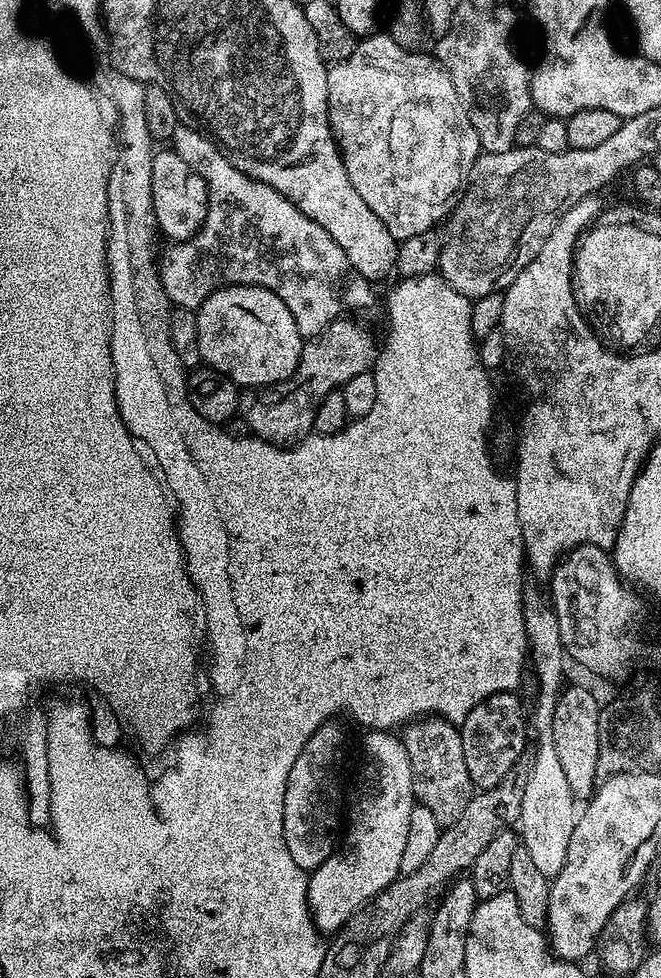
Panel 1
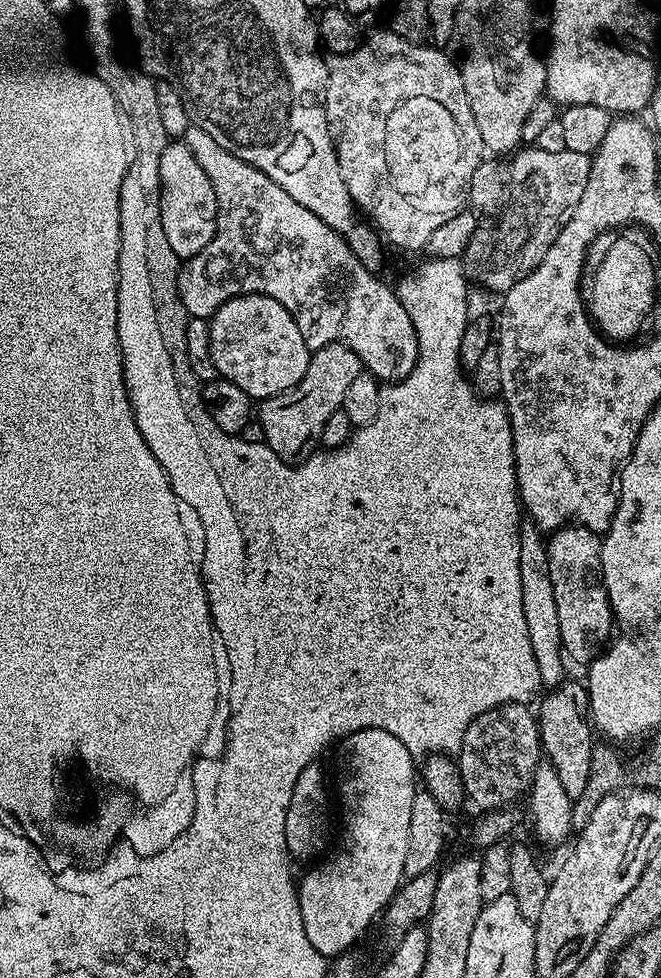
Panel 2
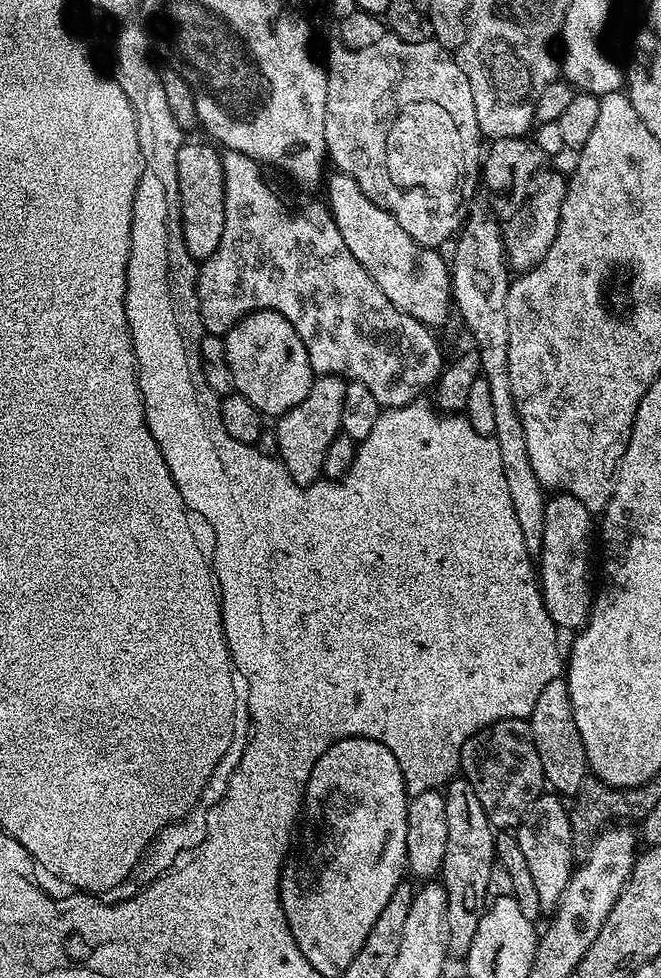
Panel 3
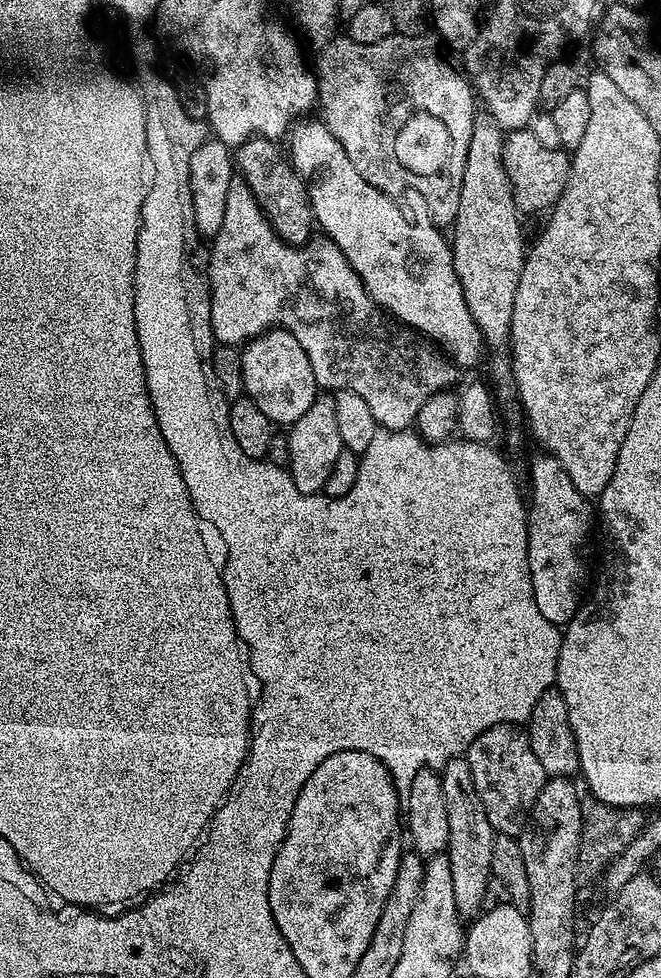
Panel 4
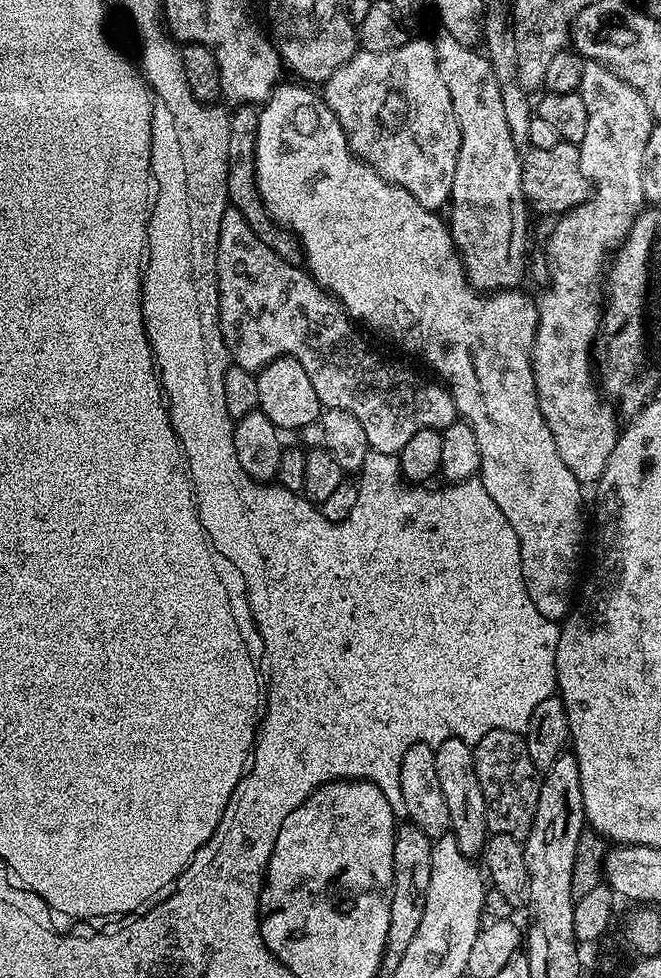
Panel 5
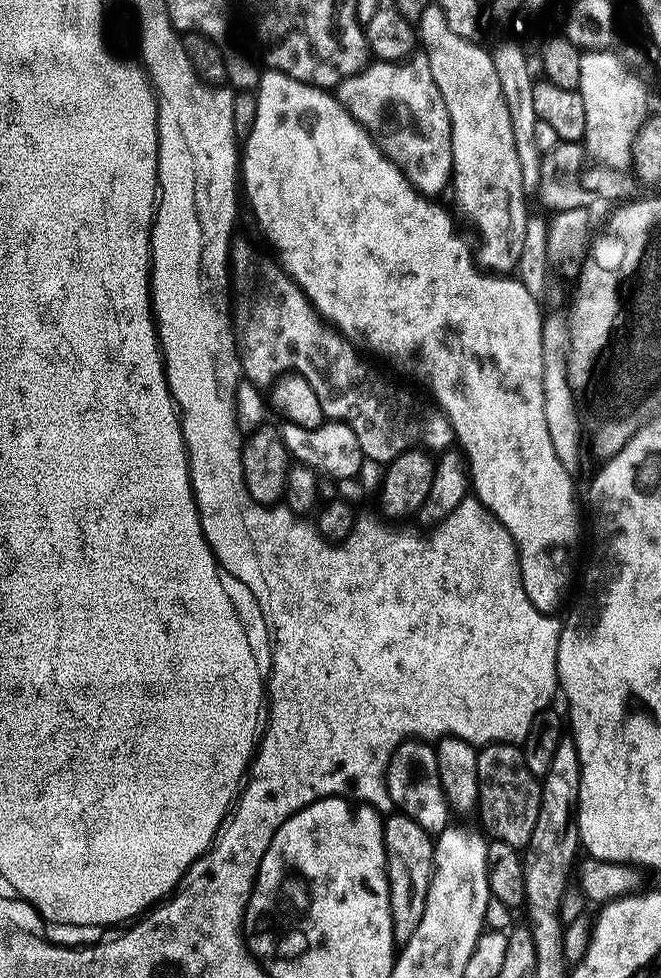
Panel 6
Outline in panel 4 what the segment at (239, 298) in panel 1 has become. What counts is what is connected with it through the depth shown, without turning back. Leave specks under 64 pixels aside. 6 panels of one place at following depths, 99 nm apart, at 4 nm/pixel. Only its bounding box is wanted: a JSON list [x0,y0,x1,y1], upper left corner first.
[240,328,318,426]

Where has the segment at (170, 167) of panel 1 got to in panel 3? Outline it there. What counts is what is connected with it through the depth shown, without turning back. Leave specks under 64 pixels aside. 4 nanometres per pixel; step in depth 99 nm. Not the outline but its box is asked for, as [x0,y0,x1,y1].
[176,141,225,262]

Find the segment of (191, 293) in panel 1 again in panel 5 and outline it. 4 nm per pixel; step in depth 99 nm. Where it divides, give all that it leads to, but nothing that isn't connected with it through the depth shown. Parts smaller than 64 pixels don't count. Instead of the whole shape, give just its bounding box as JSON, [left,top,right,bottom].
[216,206,458,456]

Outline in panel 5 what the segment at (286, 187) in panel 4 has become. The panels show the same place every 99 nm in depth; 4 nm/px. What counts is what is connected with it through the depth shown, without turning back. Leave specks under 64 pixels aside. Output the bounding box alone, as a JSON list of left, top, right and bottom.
[227,105,304,267]

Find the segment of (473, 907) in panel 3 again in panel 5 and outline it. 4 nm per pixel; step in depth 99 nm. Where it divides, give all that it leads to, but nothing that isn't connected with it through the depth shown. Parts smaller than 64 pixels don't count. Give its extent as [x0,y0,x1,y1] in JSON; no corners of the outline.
[434,739,490,858]

